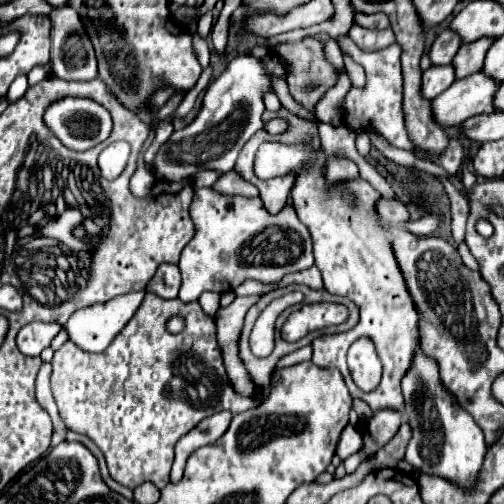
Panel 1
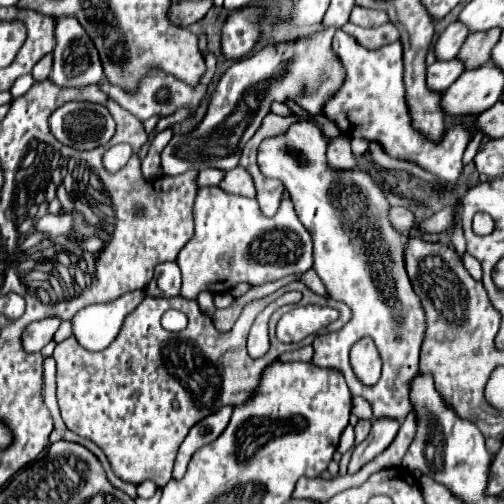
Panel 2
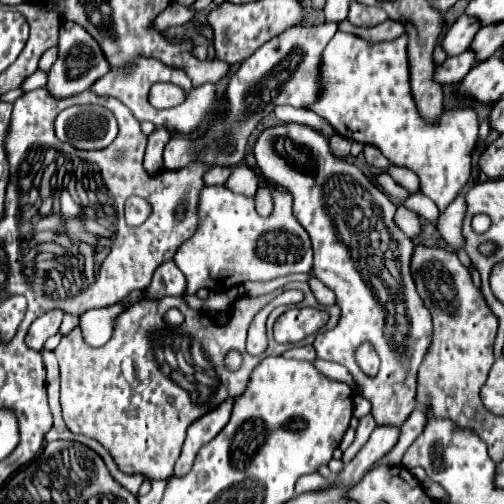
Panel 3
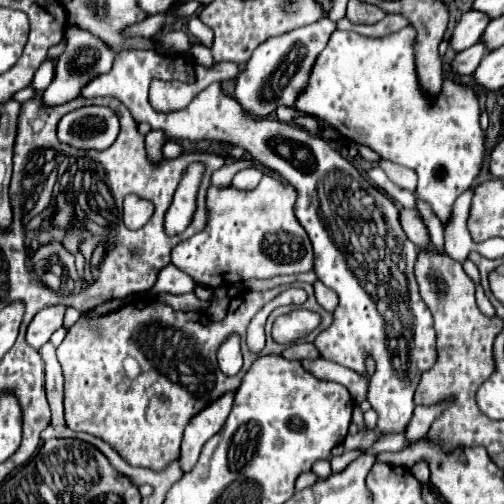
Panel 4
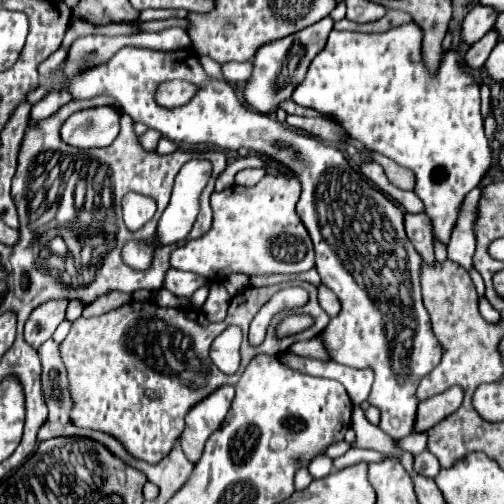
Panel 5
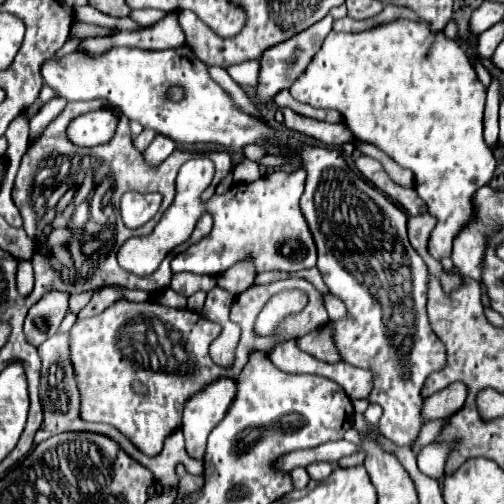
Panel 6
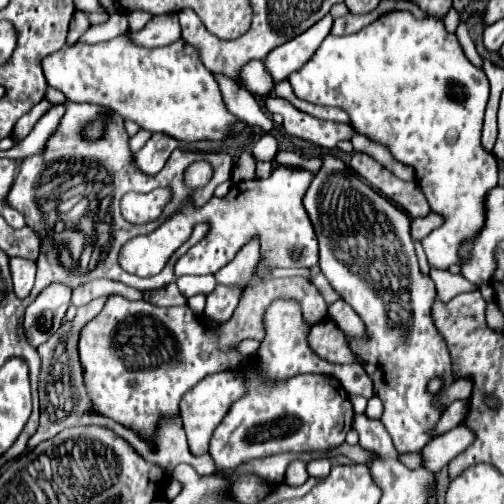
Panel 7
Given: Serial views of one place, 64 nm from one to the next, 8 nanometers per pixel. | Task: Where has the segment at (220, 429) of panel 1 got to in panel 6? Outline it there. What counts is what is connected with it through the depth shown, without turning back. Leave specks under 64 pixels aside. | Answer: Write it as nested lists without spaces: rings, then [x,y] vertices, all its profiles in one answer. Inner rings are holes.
[[[220,378],[202,388],[184,404],[182,432],[186,438],[186,452],[192,458],[204,458],[206,438],[212,428],[224,418],[228,406],[236,396],[236,380]]]

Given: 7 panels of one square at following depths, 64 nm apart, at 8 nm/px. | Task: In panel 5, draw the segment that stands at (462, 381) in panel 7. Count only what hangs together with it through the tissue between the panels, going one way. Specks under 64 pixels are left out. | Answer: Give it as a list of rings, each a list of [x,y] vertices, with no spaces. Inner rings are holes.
[[[452,386],[428,400],[420,402],[414,430],[422,432],[422,430],[432,428],[440,420],[444,420],[444,416],[456,412],[456,408],[462,404],[462,398],[464,398],[464,390],[460,386]]]

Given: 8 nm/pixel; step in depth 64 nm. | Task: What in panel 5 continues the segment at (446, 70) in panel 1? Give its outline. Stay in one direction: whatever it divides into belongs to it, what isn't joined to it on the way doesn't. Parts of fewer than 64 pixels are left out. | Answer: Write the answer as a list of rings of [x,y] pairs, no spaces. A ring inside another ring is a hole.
[[[496,30],[486,32],[486,34],[484,34],[476,44],[472,44],[472,48],[466,52],[466,56],[464,56],[466,66],[480,68],[480,66],[488,60],[488,56],[490,56],[490,52],[492,52],[492,48],[494,48],[496,44],[498,44]]]

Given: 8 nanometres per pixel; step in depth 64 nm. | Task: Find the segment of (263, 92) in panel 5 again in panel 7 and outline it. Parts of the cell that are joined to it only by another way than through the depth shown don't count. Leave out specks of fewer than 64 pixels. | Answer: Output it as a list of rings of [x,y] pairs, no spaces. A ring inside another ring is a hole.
[[[328,14],[324,16],[324,20],[318,20],[312,28],[308,28],[308,32],[296,36],[288,44],[274,48],[264,60],[268,72],[274,78],[274,84],[288,78],[294,70],[302,68],[304,62],[322,44],[322,40],[330,34],[330,28],[332,28],[332,16]]]

